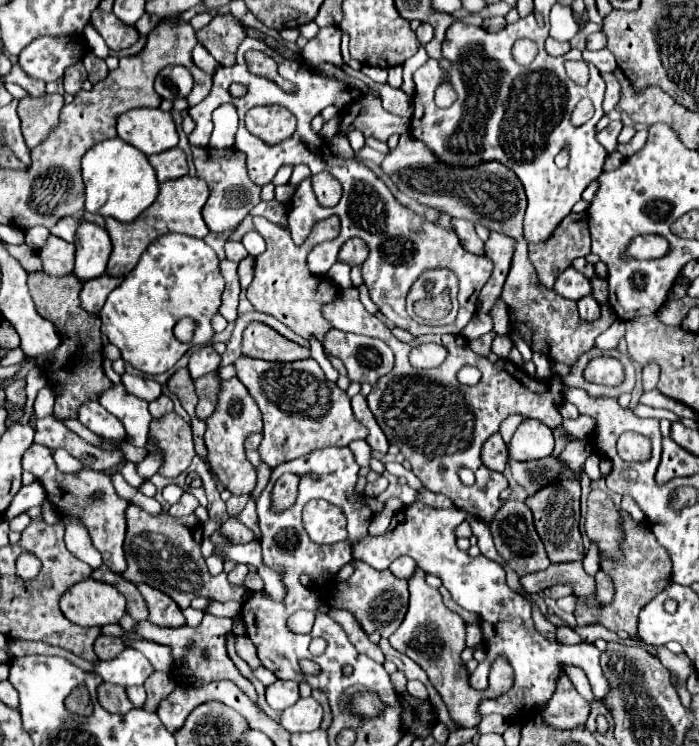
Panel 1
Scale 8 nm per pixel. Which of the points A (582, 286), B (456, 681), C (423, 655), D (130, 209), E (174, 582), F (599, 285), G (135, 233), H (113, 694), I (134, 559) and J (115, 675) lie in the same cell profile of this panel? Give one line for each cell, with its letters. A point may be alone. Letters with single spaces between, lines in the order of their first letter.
A
B C
D
E I
F
G
H
J

